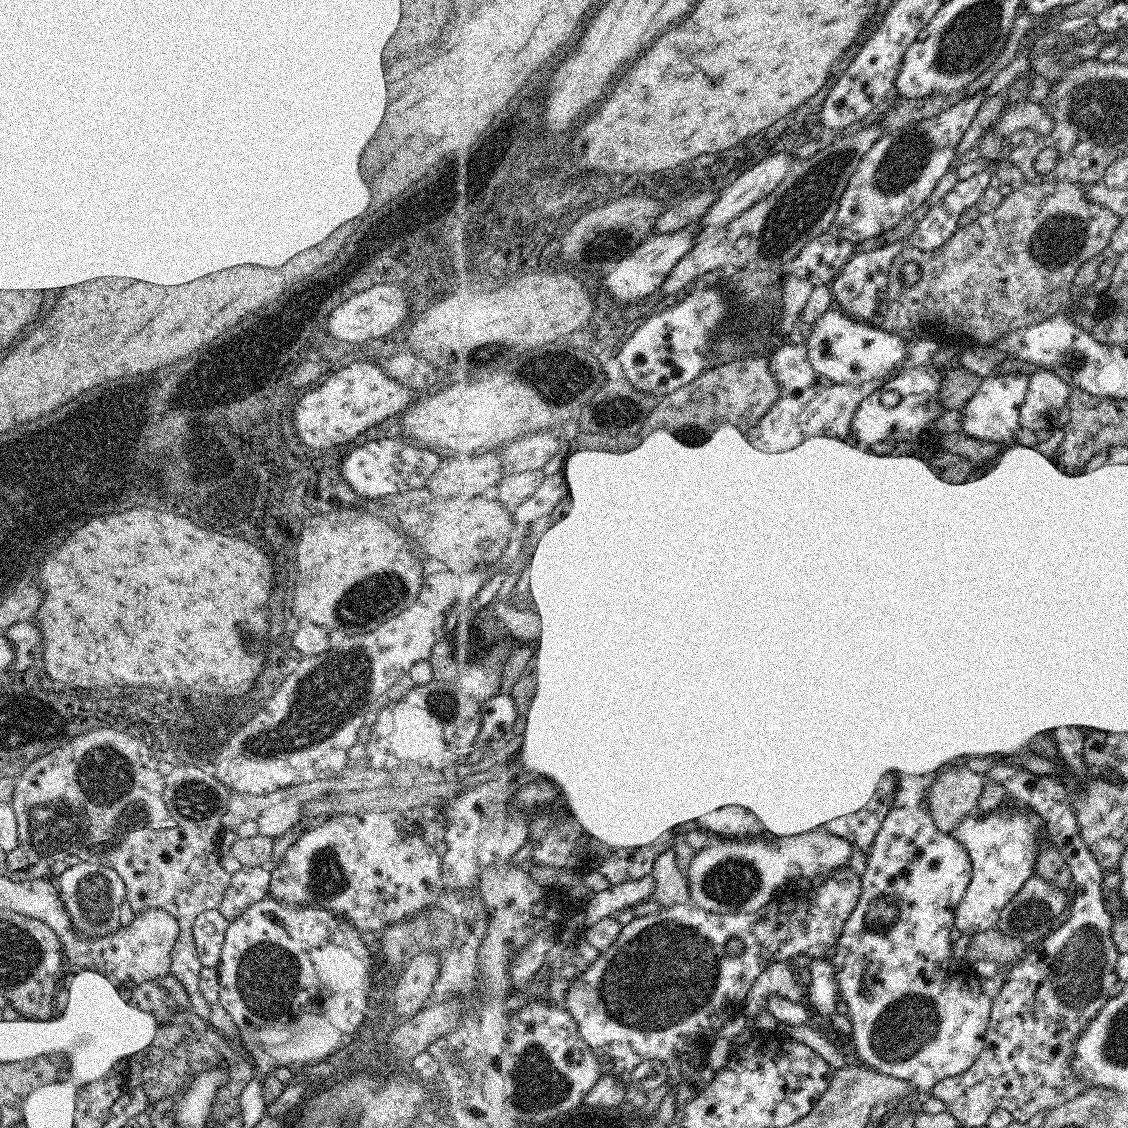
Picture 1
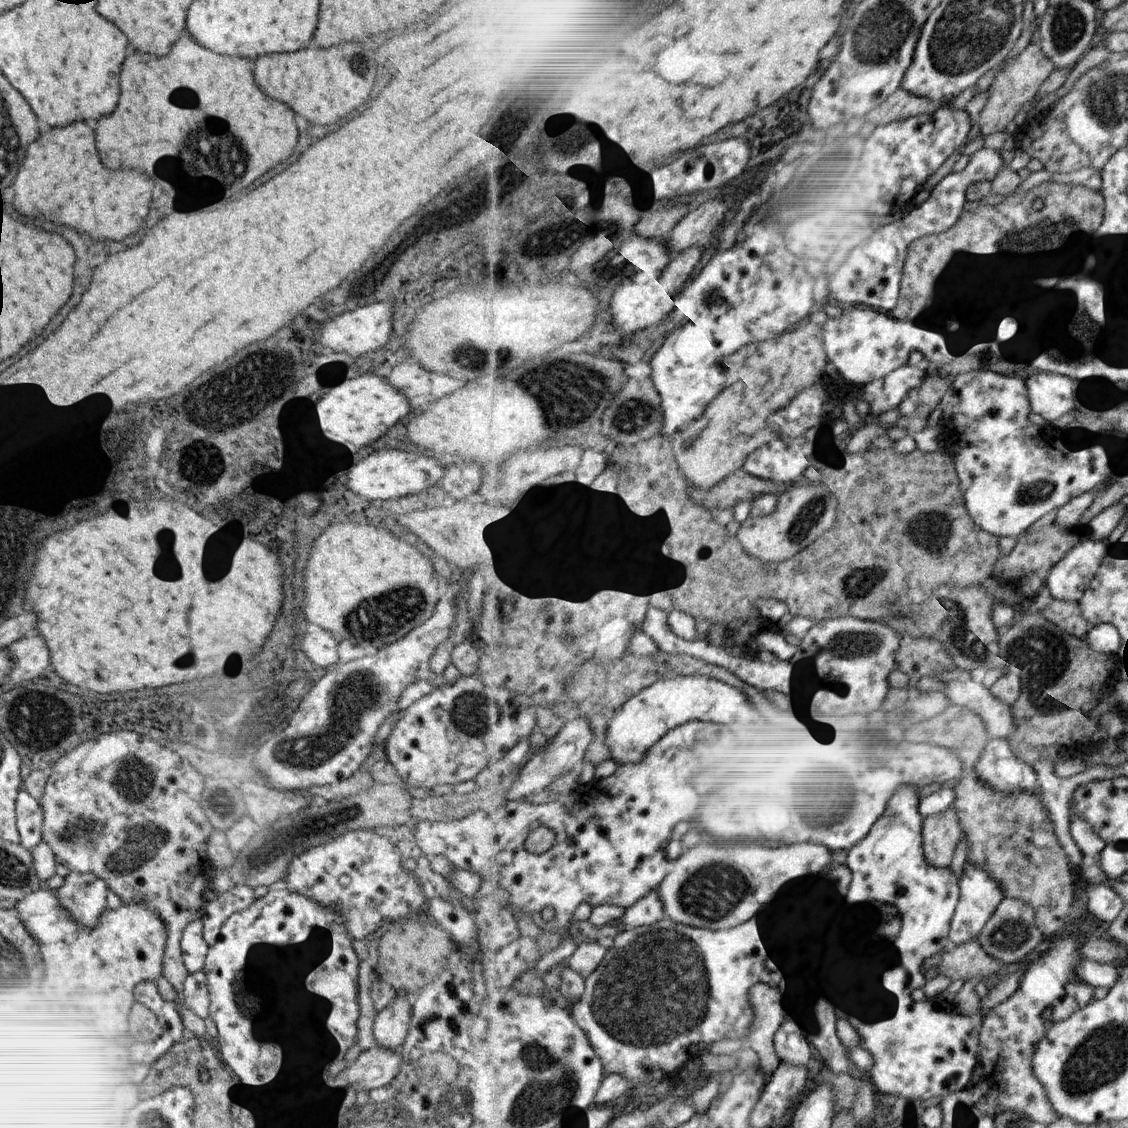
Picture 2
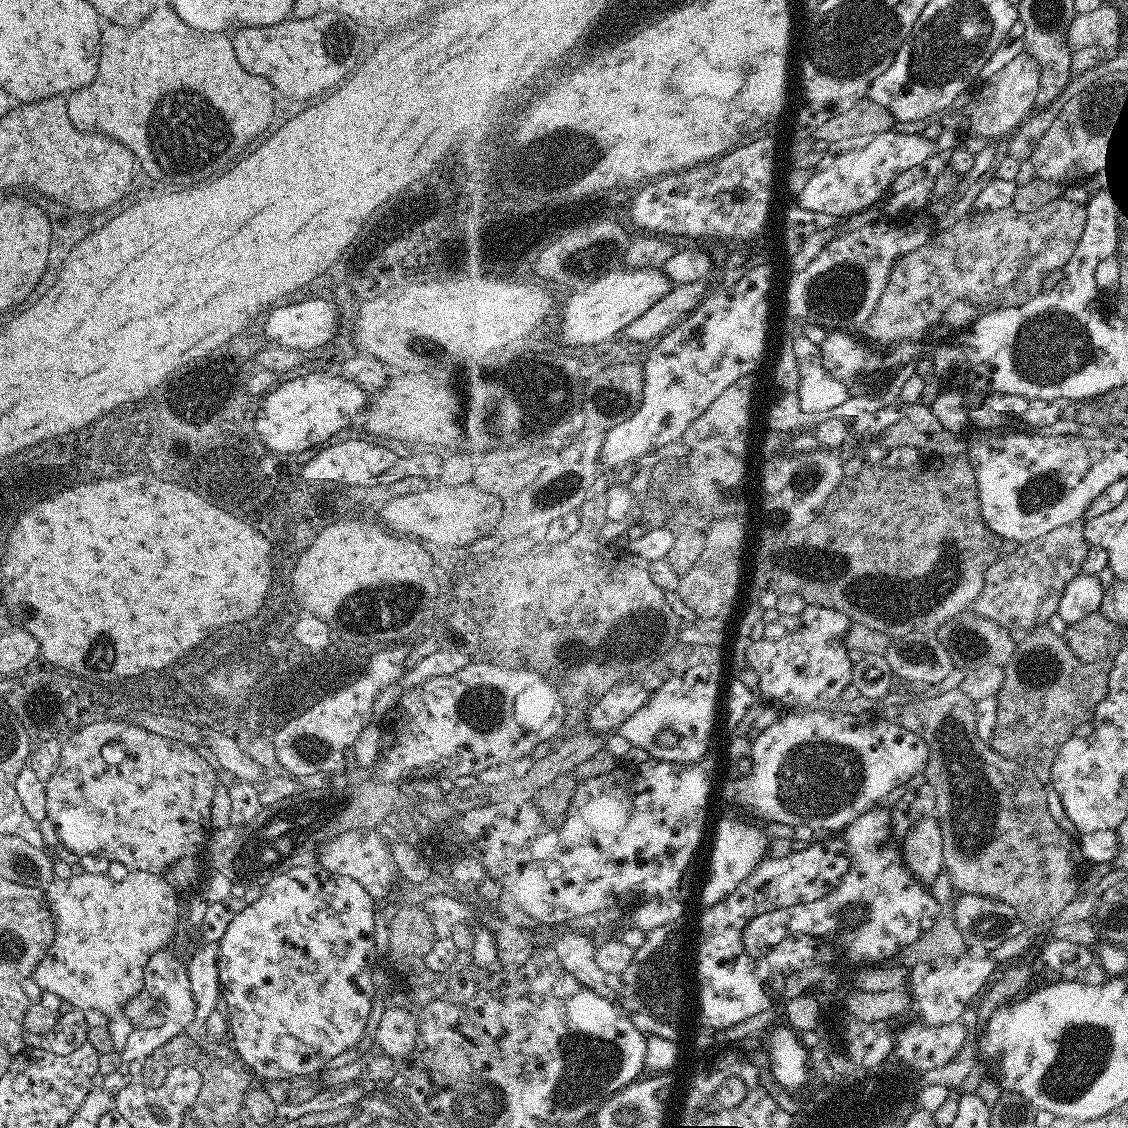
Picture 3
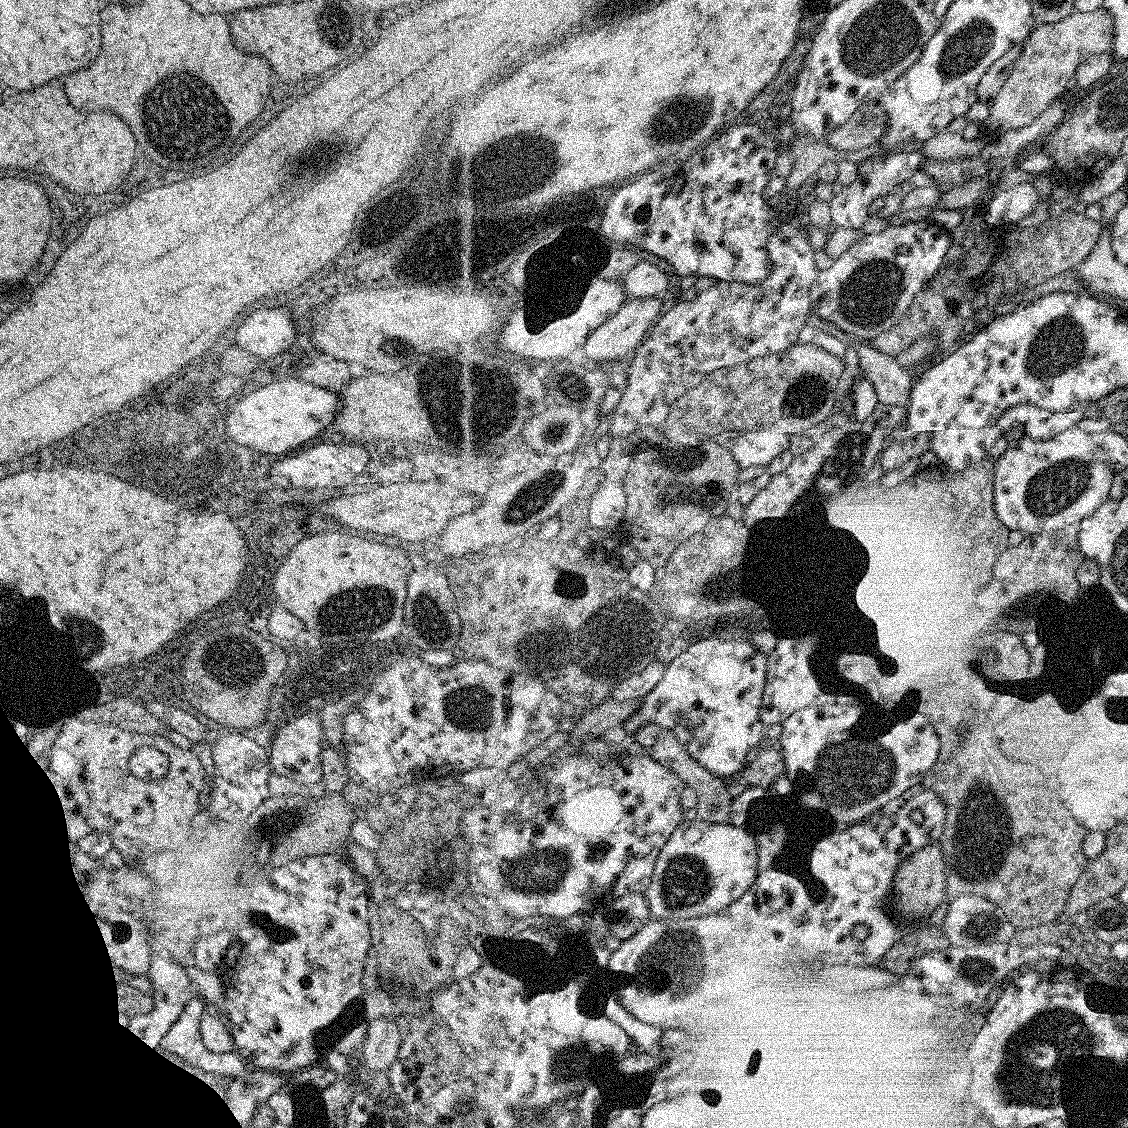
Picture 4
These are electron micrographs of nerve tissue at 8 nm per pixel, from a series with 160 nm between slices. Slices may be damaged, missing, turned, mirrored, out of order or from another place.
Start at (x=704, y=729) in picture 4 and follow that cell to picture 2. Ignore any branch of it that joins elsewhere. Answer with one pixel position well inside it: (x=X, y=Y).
(x=636, y=729)

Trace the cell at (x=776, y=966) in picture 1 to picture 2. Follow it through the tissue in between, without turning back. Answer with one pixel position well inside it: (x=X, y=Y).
(x=767, y=1002)

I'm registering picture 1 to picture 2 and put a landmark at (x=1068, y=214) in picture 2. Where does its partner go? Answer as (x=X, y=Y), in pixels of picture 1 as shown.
(x=1059, y=230)

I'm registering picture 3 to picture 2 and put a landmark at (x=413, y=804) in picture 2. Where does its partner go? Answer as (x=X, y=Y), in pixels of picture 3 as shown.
(x=426, y=793)

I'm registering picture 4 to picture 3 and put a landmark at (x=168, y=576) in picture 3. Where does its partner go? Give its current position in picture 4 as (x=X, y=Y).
(x=162, y=574)

